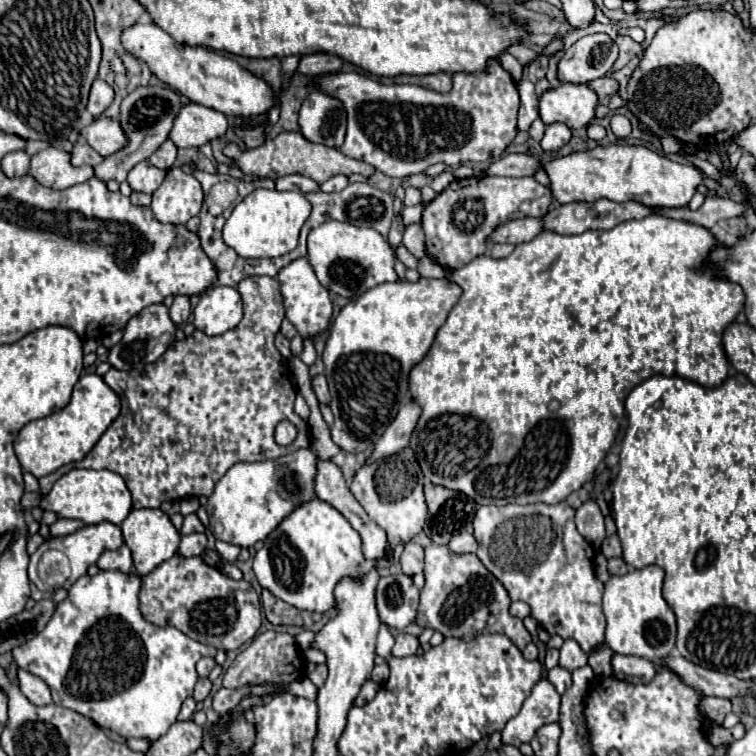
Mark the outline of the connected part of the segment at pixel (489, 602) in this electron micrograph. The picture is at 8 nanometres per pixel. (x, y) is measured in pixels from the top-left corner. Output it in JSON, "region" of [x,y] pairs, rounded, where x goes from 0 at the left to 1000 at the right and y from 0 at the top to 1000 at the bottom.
{"region":[[[589,721],[562,724],[562,776],[557,779],[557,795],[549,824],[554,829],[570,829],[586,843],[626,845],[634,837],[671,840],[687,858],[702,851],[700,835],[687,816],[673,811],[676,790],[671,779],[642,753],[628,731],[604,734]]]}

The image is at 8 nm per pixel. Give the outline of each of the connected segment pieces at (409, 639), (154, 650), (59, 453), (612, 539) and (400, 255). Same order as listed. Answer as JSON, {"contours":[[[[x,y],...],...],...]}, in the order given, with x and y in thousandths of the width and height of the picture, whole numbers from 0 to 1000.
{"contours":[[[[528,837],[528,840],[522,843],[522,853],[520,853],[520,858],[517,858],[517,866],[520,866],[520,869],[541,869],[541,866],[549,866],[552,856],[554,856],[552,843],[538,840],[538,837]]],[[[131,755],[126,763],[110,761],[94,779],[91,790],[78,798],[73,816],[57,837],[46,840],[36,853],[17,858],[17,872],[30,888],[49,893],[62,903],[70,930],[97,938],[126,954],[134,964],[147,964],[160,975],[210,978],[234,954],[239,930],[255,917],[261,903],[258,877],[266,869],[284,866],[284,856],[266,853],[231,829],[205,829],[194,824],[184,808],[184,761],[157,755]]],[[[107,496],[97,512],[94,530],[86,541],[67,546],[57,554],[41,557],[22,573],[20,602],[28,618],[46,631],[57,631],[70,626],[81,615],[107,610],[123,594],[123,589],[131,583],[139,567],[147,562],[147,557],[157,549],[157,541],[157,525],[131,496]]],[[[816,708],[800,710],[798,724],[795,724],[795,731],[798,731],[803,739],[808,739],[808,737],[821,737],[821,718],[819,718],[819,710],[816,710]]],[[[528,324],[528,327],[522,329],[522,340],[525,340],[536,353],[541,353],[541,356],[549,356],[549,353],[552,353],[552,340],[546,340],[533,324]]]]}

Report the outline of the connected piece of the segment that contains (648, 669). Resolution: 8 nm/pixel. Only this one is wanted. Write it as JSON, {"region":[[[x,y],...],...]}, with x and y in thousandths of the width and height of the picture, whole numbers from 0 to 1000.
{"region":[[[819,864],[811,866],[808,885],[811,885],[813,896],[819,896],[829,903],[861,901],[861,896],[869,890],[866,880],[858,872],[840,869],[840,866],[819,866]]]}

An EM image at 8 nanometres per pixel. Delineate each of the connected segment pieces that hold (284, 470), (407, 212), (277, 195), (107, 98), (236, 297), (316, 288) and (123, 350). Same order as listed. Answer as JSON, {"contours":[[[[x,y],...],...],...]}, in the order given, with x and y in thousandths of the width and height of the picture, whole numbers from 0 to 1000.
{"contours":[[[[411,591],[393,594],[382,602],[340,610],[340,612],[313,612],[308,615],[284,642],[271,676],[279,689],[279,705],[284,713],[308,718],[313,724],[335,724],[340,716],[348,716],[382,679],[388,679],[396,668],[417,660],[417,626],[419,626],[419,602]]],[[[554,269],[549,272],[534,274],[530,287],[533,295],[536,295],[536,300],[544,298],[544,295],[557,295],[557,282],[560,282],[562,271],[565,271],[565,269]]],[[[337,250],[319,269],[311,271],[308,282],[298,292],[295,319],[311,329],[316,340],[369,340],[393,327],[396,306],[411,282],[411,269],[398,253],[366,253],[366,250]]],[[[126,104],[126,107],[123,107],[123,115],[120,115],[120,123],[118,123],[115,147],[118,147],[123,155],[131,155],[147,136],[149,136],[149,115],[142,112],[142,110],[134,107],[134,104]]],[[[311,380],[274,382],[255,409],[255,427],[274,443],[292,443],[321,422],[319,390]]],[[[390,343],[382,351],[377,351],[369,364],[366,372],[372,377],[372,388],[374,388],[374,401],[377,401],[377,419],[388,427],[388,433],[393,435],[393,440],[401,448],[417,448],[419,443],[425,443],[438,425],[440,417],[440,398],[435,385],[419,372],[414,353],[409,351],[406,343]]],[[[216,401],[208,403],[197,403],[192,406],[184,417],[173,419],[163,435],[163,448],[147,459],[144,464],[144,483],[160,491],[176,491],[176,488],[189,488],[192,483],[208,478],[221,456],[226,456],[231,451],[231,427],[224,422],[224,409]]]]}

